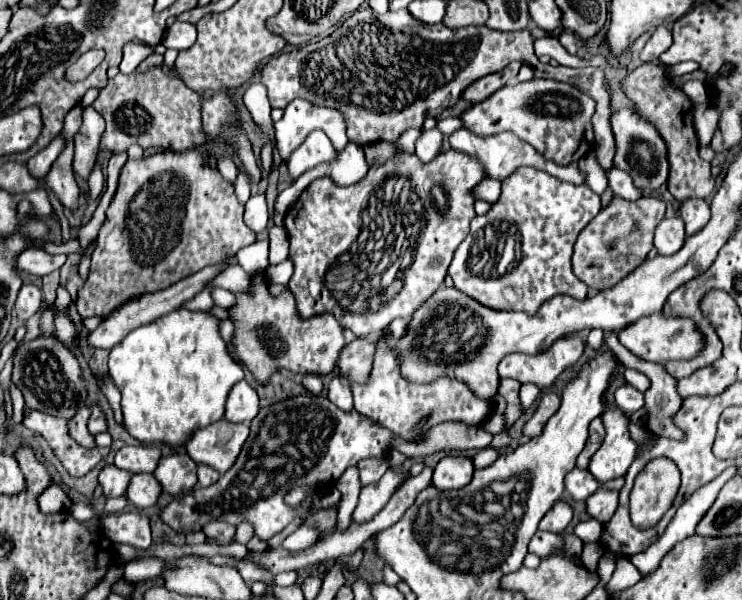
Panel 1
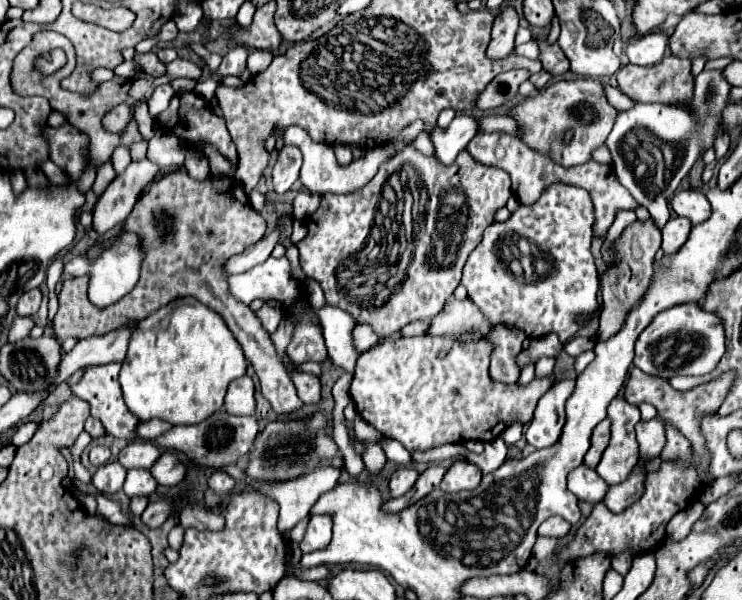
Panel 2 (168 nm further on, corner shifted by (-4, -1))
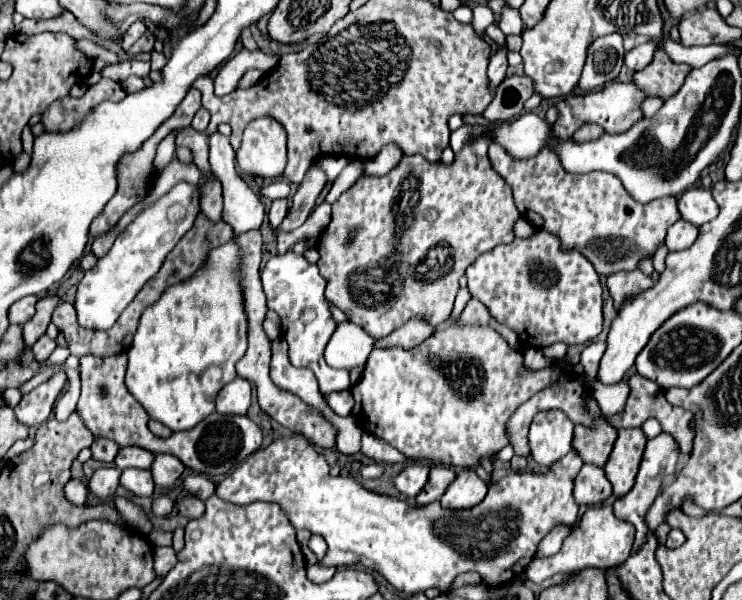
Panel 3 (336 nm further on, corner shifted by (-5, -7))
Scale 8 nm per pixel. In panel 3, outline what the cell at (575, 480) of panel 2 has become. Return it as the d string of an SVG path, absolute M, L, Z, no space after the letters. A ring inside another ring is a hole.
M583 464L575 478L575 488L573 488L573 498L581 506L593 506L601 504L605 498L609 498L611 484L605 478L605 472L601 466L595 464Z

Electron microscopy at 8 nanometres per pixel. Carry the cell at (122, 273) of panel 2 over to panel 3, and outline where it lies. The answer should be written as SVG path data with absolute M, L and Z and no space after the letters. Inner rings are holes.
M179 182L165 196L157 198L131 220L131 224L117 236L111 250L91 270L85 272L81 284L77 286L75 310L77 320L83 328L109 330L117 322L121 312L129 306L143 284L153 274L157 274L165 256L195 224L195 218L201 212L199 202L201 190L193 184Z

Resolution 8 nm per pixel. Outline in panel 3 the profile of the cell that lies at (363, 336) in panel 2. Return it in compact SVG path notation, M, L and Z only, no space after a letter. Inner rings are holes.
M421 316L405 322L401 328L397 328L395 332L391 332L389 336L385 336L383 340L379 340L375 346L385 348L385 346L401 346L401 348L413 348L417 344L421 344L425 338L429 338L433 334L433 326L427 320L421 320Z

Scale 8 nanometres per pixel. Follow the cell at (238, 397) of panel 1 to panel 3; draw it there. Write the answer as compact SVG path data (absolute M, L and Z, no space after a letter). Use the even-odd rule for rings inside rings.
M237 378L221 388L215 410L221 414L245 414L251 404L251 384L245 378Z

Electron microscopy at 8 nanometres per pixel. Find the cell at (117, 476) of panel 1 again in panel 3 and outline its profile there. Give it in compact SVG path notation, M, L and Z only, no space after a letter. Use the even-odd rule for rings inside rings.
M115 466L109 468L99 468L95 470L95 474L89 480L89 492L93 492L97 498L109 498L115 494L117 486L119 486L119 476L121 470Z

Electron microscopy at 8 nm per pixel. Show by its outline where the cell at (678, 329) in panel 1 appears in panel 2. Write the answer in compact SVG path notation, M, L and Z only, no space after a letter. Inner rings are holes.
M680 304L658 314L636 340L634 366L646 374L670 378L674 374L708 374L724 354L724 328L716 314L704 312L700 304Z

